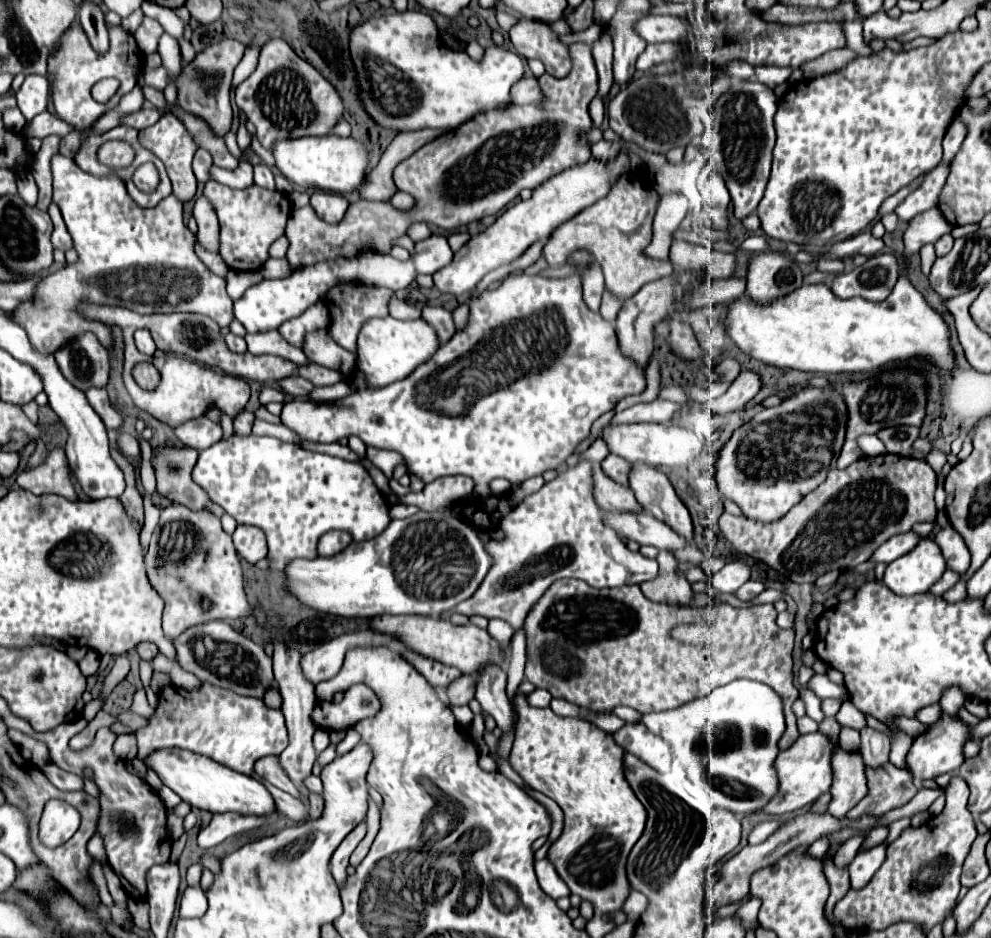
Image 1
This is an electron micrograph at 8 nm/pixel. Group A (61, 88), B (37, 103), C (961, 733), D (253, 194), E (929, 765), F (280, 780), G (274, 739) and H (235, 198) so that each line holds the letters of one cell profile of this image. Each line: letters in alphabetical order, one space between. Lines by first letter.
A
B
C E
D H
F
G

